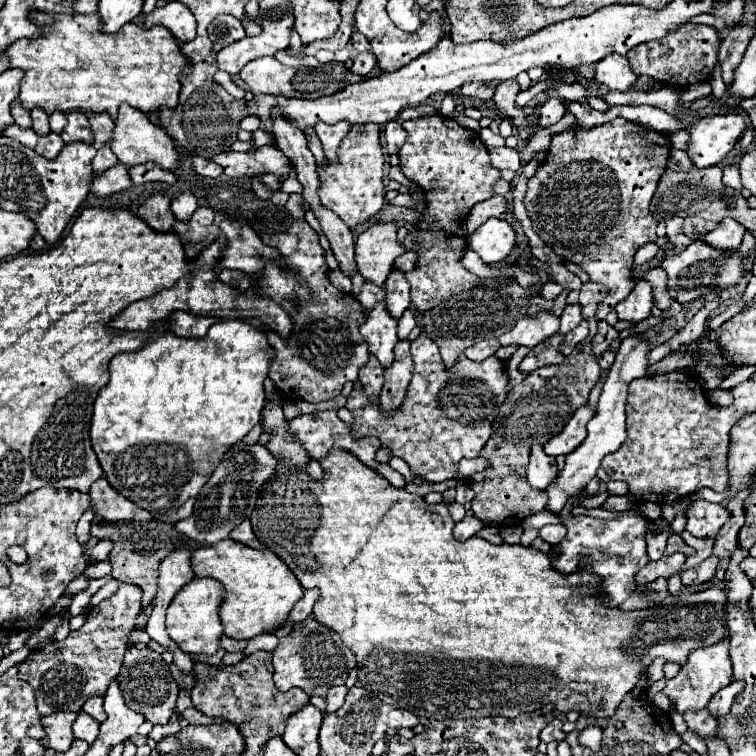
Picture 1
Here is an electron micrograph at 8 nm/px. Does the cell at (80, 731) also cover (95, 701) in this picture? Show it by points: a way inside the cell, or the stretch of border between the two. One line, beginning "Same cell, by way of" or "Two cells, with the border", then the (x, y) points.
Two cells, with the border (82, 709), (84, 709), (90, 716), (93, 716), (100, 723)

